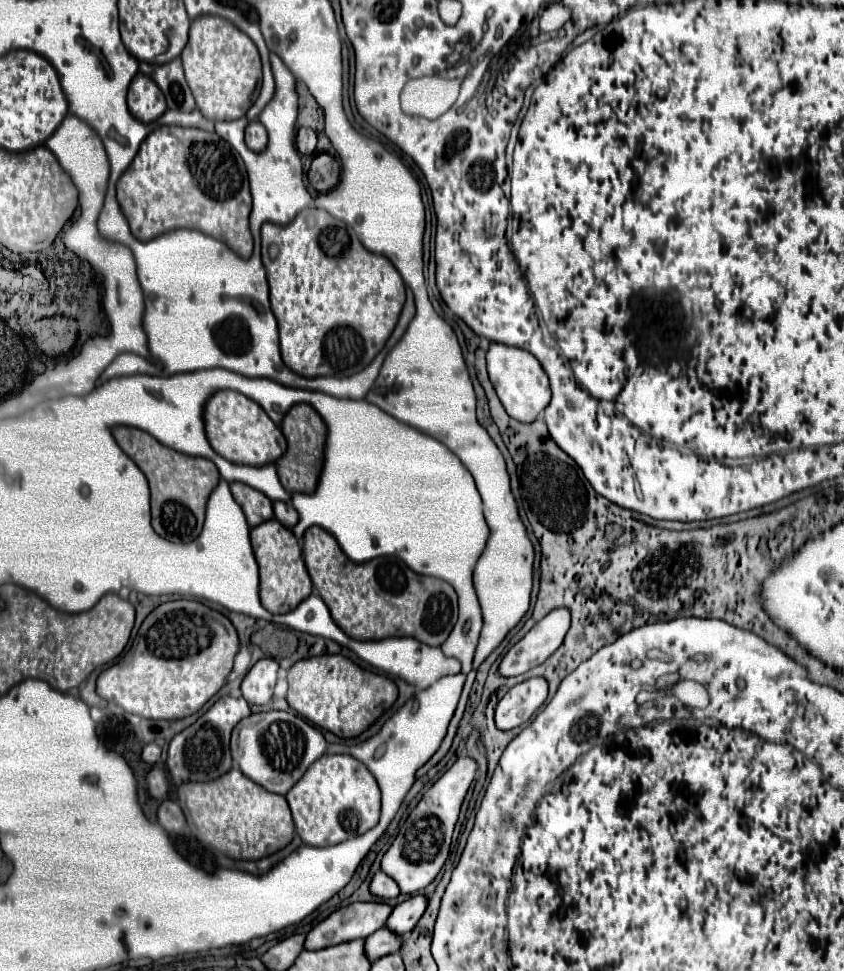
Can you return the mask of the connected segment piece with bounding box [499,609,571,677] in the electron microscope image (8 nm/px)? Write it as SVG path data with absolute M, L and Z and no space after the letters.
M553 609L521 641L517 641L499 663L501 677L517 677L541 665L557 647L569 629L569 611Z

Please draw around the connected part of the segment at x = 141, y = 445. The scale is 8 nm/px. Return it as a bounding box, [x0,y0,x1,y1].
[113,425,219,543]

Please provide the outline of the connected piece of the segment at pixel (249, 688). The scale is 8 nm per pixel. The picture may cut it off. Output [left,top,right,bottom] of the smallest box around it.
[241,657,277,705]

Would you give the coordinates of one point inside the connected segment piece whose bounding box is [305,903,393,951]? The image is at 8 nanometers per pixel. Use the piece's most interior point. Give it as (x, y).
(356, 921)

